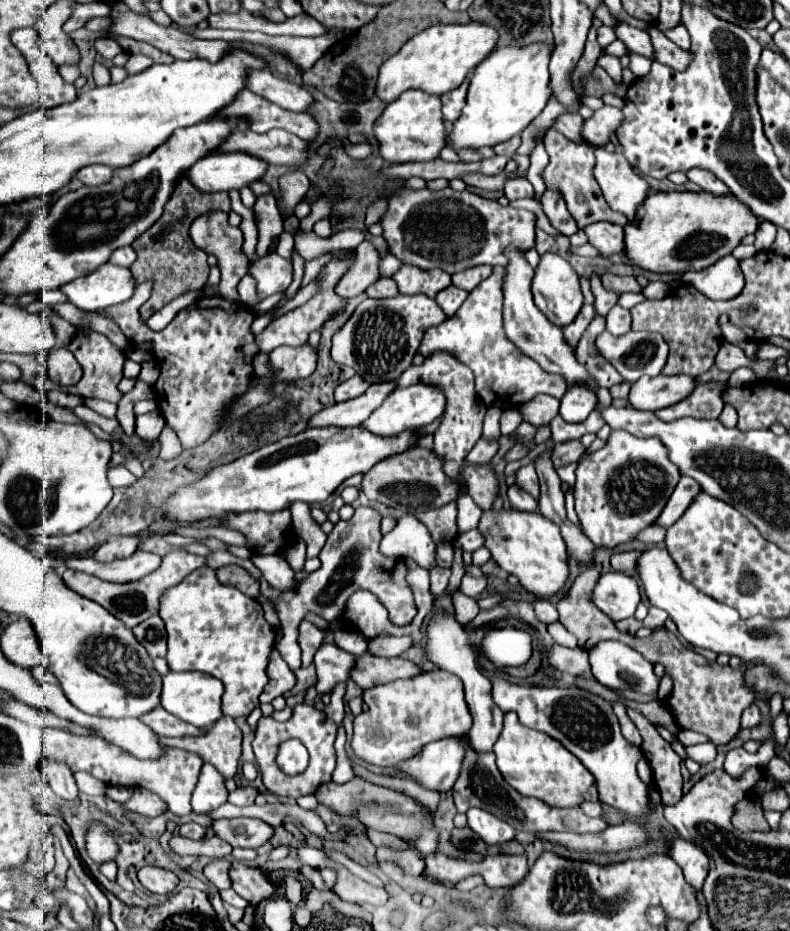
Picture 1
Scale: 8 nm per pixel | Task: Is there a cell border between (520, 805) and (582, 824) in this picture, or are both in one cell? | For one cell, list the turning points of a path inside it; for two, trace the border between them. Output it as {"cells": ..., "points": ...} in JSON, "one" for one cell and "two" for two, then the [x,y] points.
{"cells":"one","points":[[540,817],[555,815]]}

